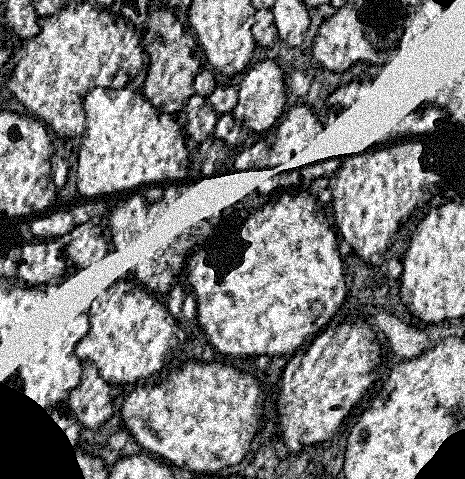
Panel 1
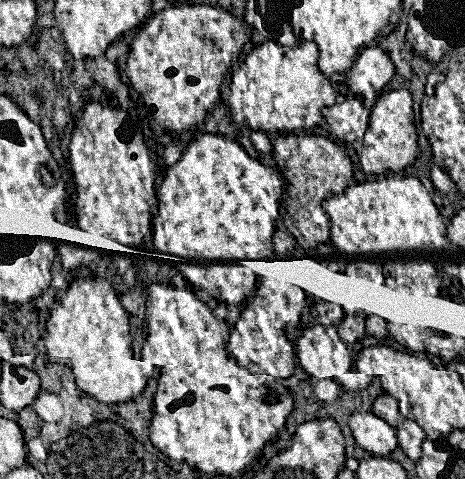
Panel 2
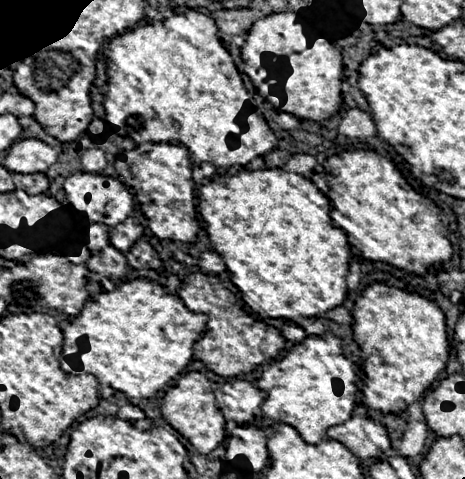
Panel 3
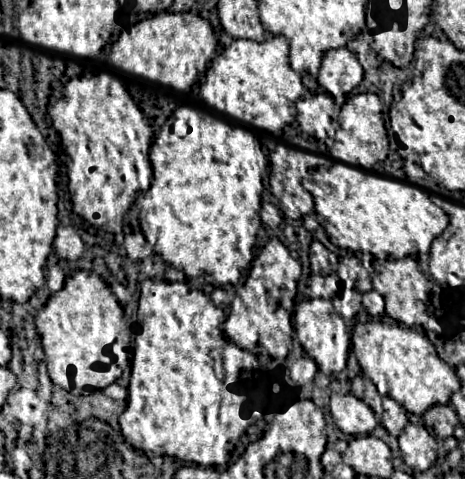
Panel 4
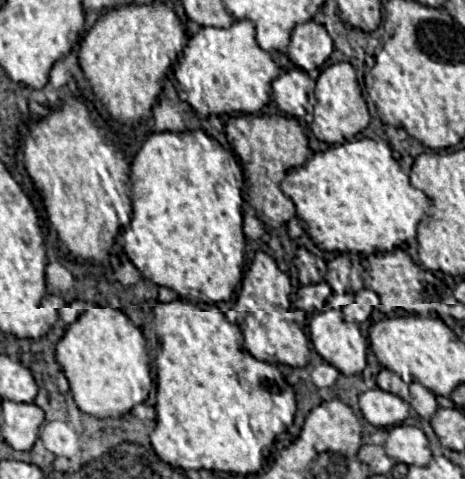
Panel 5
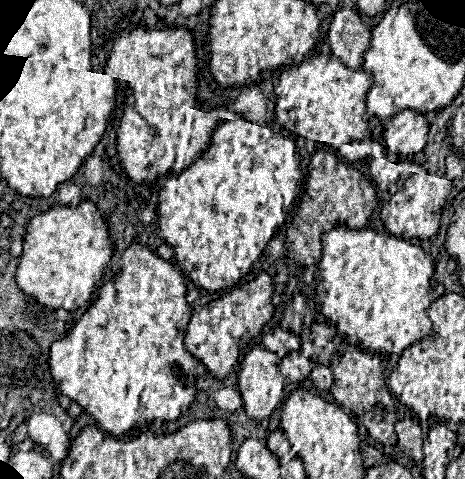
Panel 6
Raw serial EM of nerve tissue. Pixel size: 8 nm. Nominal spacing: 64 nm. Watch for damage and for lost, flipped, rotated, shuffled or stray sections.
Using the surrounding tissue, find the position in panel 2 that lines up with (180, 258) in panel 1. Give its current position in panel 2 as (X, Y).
(288, 177)

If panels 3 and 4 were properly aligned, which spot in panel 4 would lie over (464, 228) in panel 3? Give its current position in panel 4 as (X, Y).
(45, 94)

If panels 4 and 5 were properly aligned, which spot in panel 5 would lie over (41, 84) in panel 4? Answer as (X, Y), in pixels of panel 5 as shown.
(9, 131)

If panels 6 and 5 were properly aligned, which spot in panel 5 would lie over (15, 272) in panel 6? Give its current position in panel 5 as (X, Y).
(75, 402)

